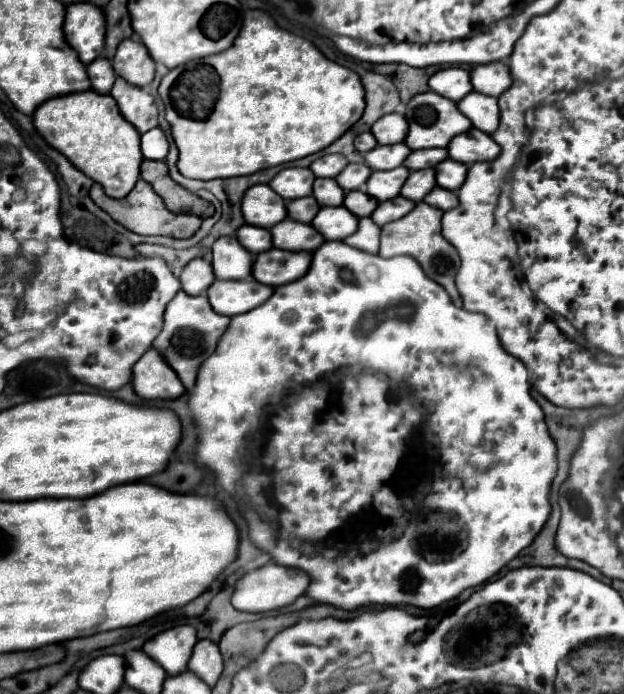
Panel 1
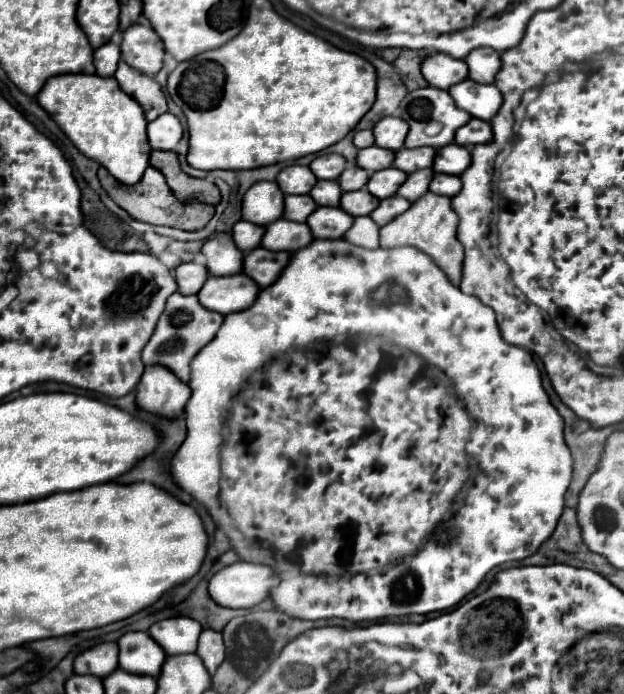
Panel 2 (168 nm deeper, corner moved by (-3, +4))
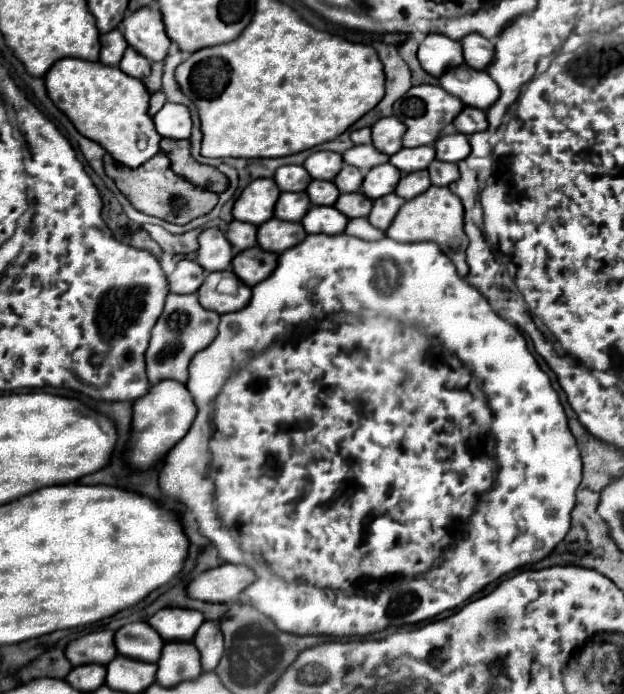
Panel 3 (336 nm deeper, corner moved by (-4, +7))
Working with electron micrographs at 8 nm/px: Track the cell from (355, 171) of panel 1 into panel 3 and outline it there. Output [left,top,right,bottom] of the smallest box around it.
[335,166,363,192]

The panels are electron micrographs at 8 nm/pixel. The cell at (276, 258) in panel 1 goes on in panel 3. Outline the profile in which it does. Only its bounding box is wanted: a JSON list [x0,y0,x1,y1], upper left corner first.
[233,246,277,286]

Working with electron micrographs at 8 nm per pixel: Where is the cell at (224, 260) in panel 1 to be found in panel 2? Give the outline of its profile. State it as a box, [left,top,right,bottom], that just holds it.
[202,233,242,275]

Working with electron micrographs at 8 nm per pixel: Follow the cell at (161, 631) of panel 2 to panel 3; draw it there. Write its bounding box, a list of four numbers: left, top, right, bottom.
[149,608,203,642]

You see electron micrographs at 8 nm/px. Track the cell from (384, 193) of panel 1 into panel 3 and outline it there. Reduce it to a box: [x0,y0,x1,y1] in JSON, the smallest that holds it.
[363,164,401,200]

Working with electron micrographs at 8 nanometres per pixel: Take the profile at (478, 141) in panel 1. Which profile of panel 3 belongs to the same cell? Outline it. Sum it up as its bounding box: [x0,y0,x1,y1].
[453,106,487,136]

